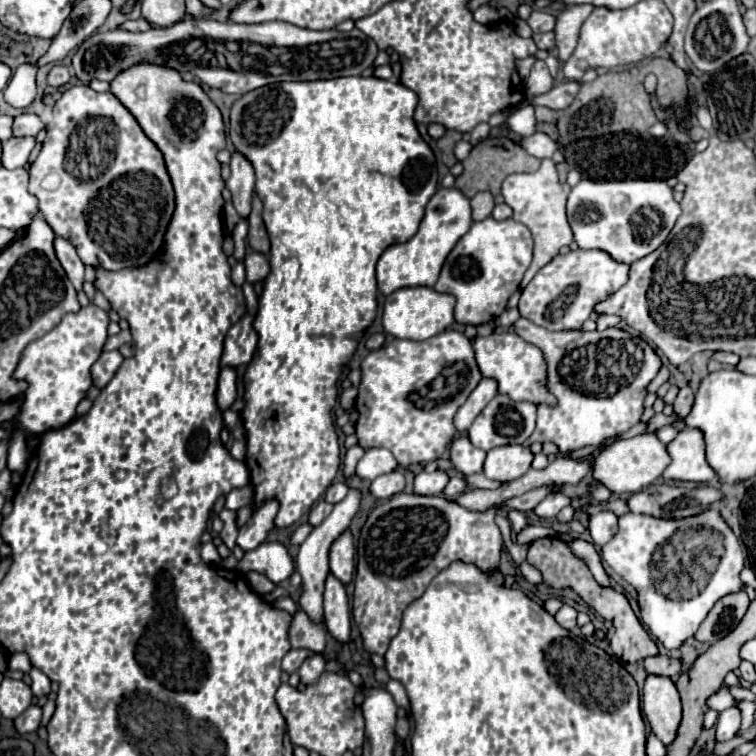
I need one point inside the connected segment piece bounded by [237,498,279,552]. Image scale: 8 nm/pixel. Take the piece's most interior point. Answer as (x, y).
(262, 521)

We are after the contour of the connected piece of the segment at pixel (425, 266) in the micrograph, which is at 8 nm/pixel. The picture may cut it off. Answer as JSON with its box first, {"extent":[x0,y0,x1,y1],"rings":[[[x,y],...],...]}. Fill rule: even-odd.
{"extent":[377,188,471,294],"rings":[[[439,188],[425,208],[425,216],[417,234],[403,242],[389,246],[379,262],[377,262],[377,286],[381,294],[391,294],[393,290],[405,286],[433,286],[439,278],[441,266],[449,254],[449,250],[457,244],[461,234],[465,234],[471,226],[471,204],[457,188]]]}

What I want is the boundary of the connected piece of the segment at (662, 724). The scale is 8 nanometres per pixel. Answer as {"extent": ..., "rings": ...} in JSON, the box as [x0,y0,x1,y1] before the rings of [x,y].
{"extent":[641,674,681,746],"rings":[[[649,674],[645,678],[641,706],[653,734],[669,746],[669,742],[677,736],[677,726],[681,722],[681,700],[673,680]]]}

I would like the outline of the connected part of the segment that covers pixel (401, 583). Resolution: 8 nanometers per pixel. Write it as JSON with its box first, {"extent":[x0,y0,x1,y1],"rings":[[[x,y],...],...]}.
{"extent":[353,494,503,656],"rings":[[[395,494],[391,500],[377,504],[361,528],[357,544],[357,578],[353,588],[353,620],[361,632],[363,648],[371,654],[383,656],[389,642],[395,638],[401,626],[403,610],[429,586],[429,582],[451,562],[461,560],[475,564],[481,572],[491,574],[499,568],[503,538],[499,526],[495,526],[495,508],[487,512],[471,512],[457,506],[443,496],[419,496],[419,494]]]}

